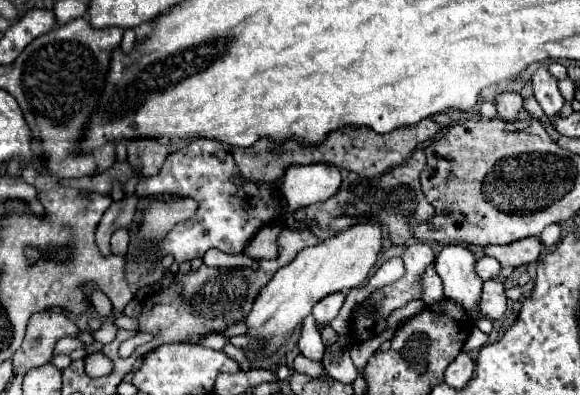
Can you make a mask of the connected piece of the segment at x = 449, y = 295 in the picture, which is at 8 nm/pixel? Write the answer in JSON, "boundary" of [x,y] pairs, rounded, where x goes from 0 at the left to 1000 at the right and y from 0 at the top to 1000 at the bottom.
{"boundary":[[[766,623],[762,638],[748,658],[748,684],[762,704],[766,754],[797,775],[810,795],[814,815],[821,815],[828,805],[824,770],[828,770],[828,744],[831,744],[831,714],[814,678],[817,663],[821,663],[821,653],[803,623]]]}

